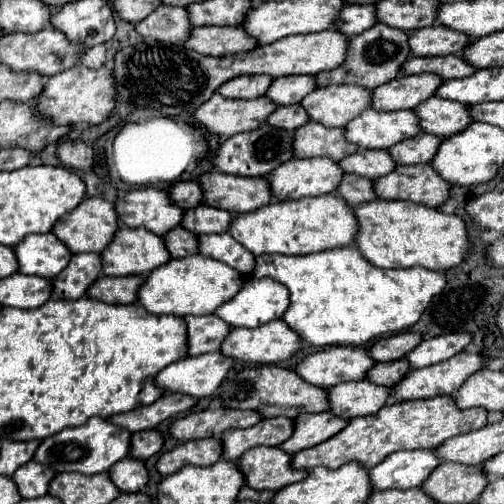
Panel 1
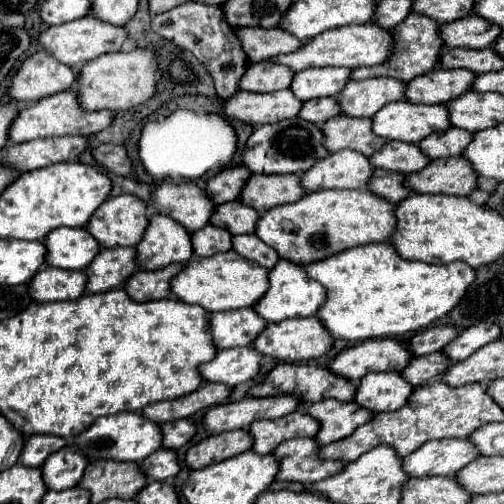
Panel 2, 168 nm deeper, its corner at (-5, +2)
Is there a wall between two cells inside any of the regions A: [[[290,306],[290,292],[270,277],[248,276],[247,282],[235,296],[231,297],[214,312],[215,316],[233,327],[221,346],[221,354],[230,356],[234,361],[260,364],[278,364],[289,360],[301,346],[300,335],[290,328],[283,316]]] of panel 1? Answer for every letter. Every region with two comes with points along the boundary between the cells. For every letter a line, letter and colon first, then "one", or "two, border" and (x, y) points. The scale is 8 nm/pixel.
A: two, border (282, 319), (272, 319), (255, 327), (241, 326), (233, 328)

